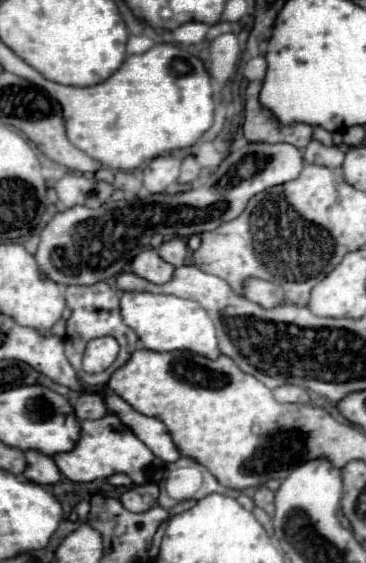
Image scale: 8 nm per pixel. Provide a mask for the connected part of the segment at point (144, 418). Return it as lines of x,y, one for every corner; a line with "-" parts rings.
114,393
106,395
106,403
110,403
110,411
118,411
118,415
122,415
122,423
126,423
128,427
134,427
134,433
164,463
176,463
182,457
178,445
172,441
166,425
162,421
130,409
130,405

